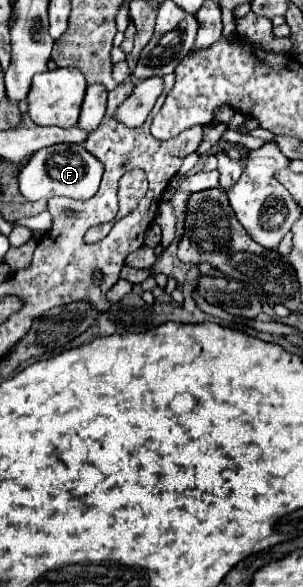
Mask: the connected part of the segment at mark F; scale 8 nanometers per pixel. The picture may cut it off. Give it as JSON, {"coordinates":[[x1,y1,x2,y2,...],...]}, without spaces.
{"coordinates":[[55,144,37,150,19,172,19,190,25,200,49,200,51,196,69,196,75,200,91,198,101,182,103,164,95,160,81,144]]}

